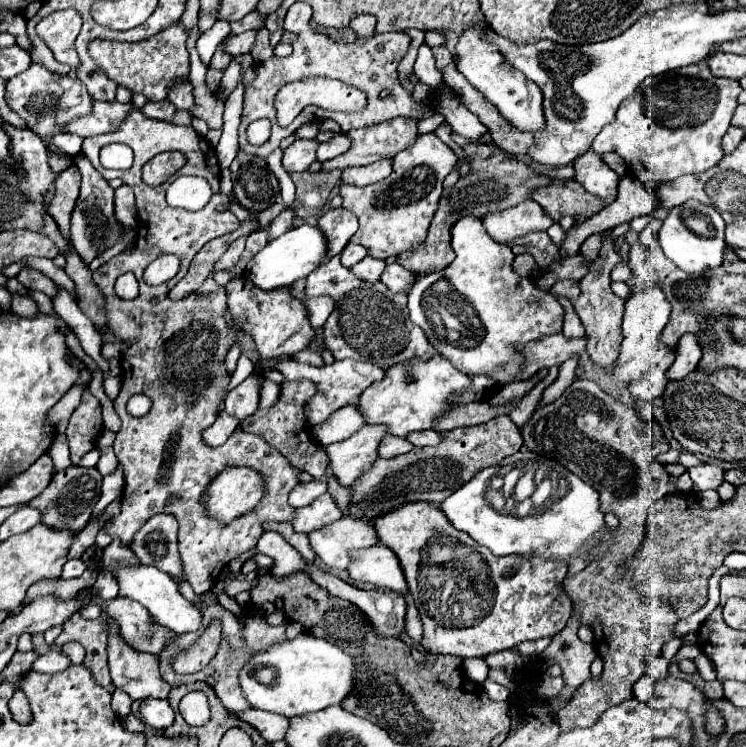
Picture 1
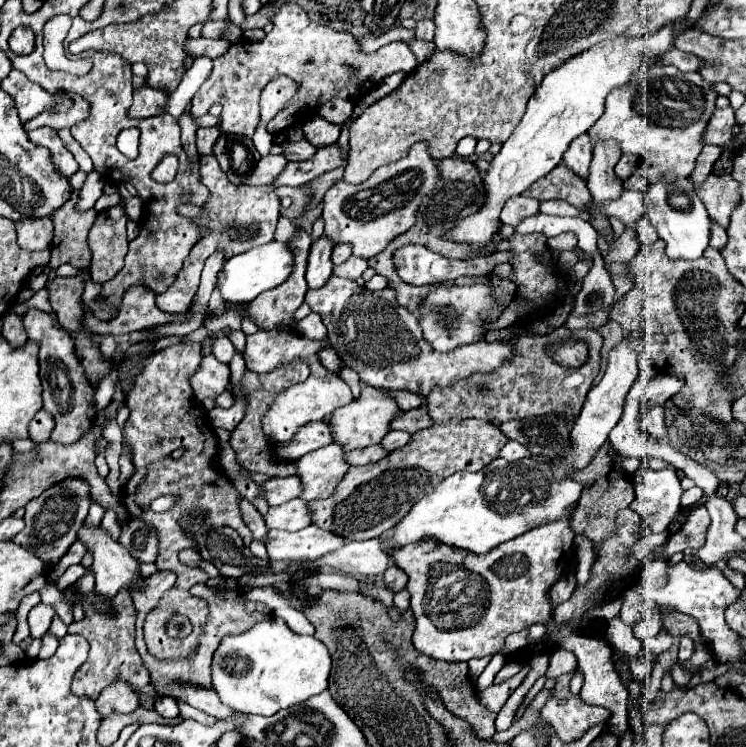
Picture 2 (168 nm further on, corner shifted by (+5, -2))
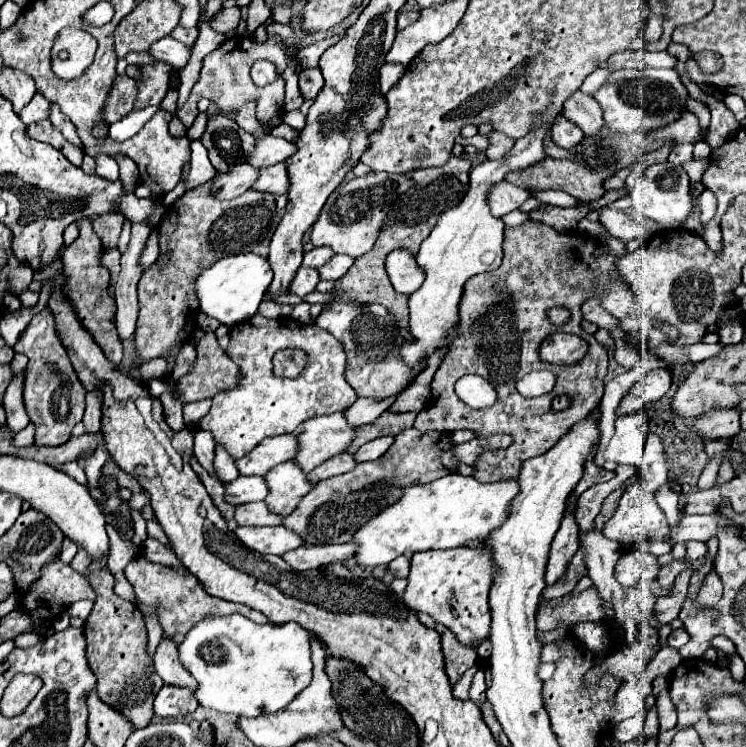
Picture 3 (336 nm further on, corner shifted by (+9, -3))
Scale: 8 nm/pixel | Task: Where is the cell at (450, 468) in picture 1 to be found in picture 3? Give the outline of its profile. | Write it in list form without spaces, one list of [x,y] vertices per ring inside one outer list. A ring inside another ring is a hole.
[[[415,428],[401,432],[389,452],[375,462],[361,462],[347,474],[321,480],[299,506],[285,516],[283,526],[297,532],[307,544],[345,544],[353,534],[381,508],[393,504],[403,494],[403,488],[429,484],[453,470],[457,458],[453,456],[451,434],[429,432],[423,434]]]

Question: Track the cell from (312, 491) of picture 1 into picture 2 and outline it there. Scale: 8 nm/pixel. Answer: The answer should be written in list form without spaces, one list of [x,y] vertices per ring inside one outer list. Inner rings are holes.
[[[275,477],[261,483],[261,489],[269,501],[269,505],[281,505],[289,499],[297,499],[301,495],[301,479],[297,477]]]

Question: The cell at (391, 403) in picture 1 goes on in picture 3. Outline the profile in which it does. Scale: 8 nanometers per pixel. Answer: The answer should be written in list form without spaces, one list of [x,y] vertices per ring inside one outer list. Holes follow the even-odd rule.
[[[343,412],[305,420],[297,434],[297,458],[293,458],[293,462],[301,464],[305,472],[311,472],[311,468],[341,454],[353,436],[355,430],[347,424]]]

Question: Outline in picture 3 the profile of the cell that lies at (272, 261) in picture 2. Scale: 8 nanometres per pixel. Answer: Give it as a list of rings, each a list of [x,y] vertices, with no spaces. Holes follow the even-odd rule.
[[[249,252],[249,254],[225,256],[215,264],[211,264],[209,268],[205,268],[195,280],[199,310],[205,316],[215,318],[225,326],[235,326],[239,322],[245,322],[257,314],[257,308],[271,284],[271,278],[273,278],[271,266],[259,254]]]

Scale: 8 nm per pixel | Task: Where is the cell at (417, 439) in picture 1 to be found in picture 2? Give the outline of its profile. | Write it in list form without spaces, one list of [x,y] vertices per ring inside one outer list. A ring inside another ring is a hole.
[[[389,431],[389,433],[383,437],[381,445],[383,445],[387,451],[395,451],[395,449],[399,449],[399,447],[405,447],[405,445],[409,443],[409,439],[411,439],[411,435],[405,433],[405,431]]]

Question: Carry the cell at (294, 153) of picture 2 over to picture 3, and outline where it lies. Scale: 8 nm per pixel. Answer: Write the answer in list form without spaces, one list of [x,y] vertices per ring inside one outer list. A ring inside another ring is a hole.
[[[267,134],[265,138],[255,140],[253,152],[247,156],[247,164],[253,164],[253,168],[263,168],[271,164],[285,162],[289,156],[295,154],[295,144],[287,142],[283,138],[275,138]]]

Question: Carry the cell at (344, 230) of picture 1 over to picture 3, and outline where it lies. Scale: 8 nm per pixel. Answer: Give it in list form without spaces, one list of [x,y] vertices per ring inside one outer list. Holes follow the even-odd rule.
[[[299,268],[297,276],[293,278],[293,284],[289,284],[287,294],[295,294],[295,296],[303,298],[305,294],[315,290],[317,282],[319,282],[319,272],[315,268]]]

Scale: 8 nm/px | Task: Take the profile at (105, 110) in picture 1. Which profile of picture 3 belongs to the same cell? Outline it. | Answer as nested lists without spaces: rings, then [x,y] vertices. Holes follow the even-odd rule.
[[[37,92],[33,96],[33,100],[19,112],[19,116],[21,116],[21,120],[25,124],[33,124],[33,122],[39,122],[39,120],[49,118],[49,106],[51,106],[51,102]]]

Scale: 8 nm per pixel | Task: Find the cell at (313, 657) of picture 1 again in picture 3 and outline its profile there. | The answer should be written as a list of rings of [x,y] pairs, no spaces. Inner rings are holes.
[[[241,614],[229,616],[205,616],[205,620],[197,622],[179,644],[179,660],[185,670],[197,680],[195,696],[201,706],[211,708],[215,712],[231,712],[237,716],[255,718],[259,714],[269,714],[285,708],[303,688],[311,682],[311,634],[301,628],[297,622],[289,622],[283,626],[273,624],[255,624]]]

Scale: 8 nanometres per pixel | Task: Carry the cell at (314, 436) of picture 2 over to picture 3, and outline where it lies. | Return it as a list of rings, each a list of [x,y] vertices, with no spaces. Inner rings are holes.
[[[285,434],[285,436],[275,436],[269,440],[263,440],[243,456],[241,460],[235,460],[237,470],[241,476],[265,476],[273,466],[293,460],[297,454],[297,436],[295,434]]]

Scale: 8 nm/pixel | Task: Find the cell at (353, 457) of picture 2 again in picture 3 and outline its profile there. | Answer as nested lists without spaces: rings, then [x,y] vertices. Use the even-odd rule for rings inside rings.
[[[347,452],[337,454],[337,456],[333,456],[333,460],[325,460],[325,464],[319,464],[317,468],[313,468],[313,470],[309,472],[309,482],[311,482],[311,484],[317,484],[317,482],[321,482],[321,480],[325,480],[325,478],[345,474],[345,472],[353,470],[355,466],[357,466],[357,464],[355,464],[355,460],[353,460],[353,454],[347,454]]]

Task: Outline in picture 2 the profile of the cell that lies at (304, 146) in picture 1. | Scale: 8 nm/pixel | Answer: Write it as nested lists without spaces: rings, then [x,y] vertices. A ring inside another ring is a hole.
[[[267,155],[261,157],[261,161],[257,163],[257,167],[253,169],[253,173],[245,179],[247,185],[271,185],[277,175],[281,175],[281,171],[287,167],[289,159],[285,159],[285,155]]]

